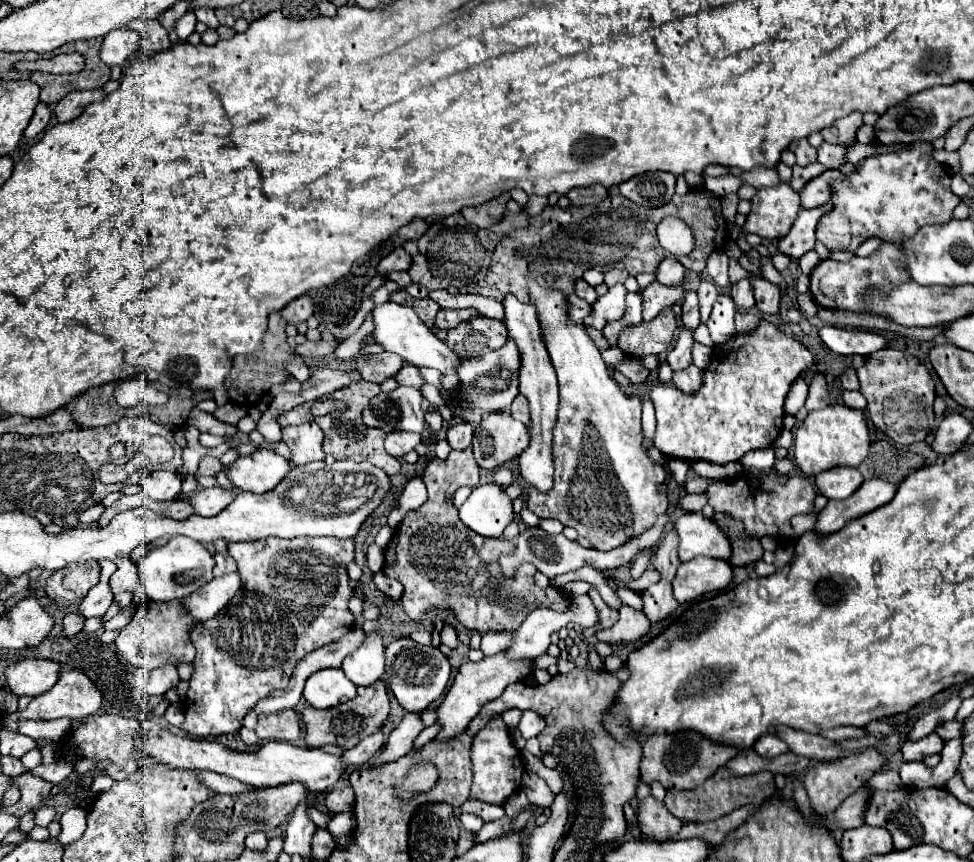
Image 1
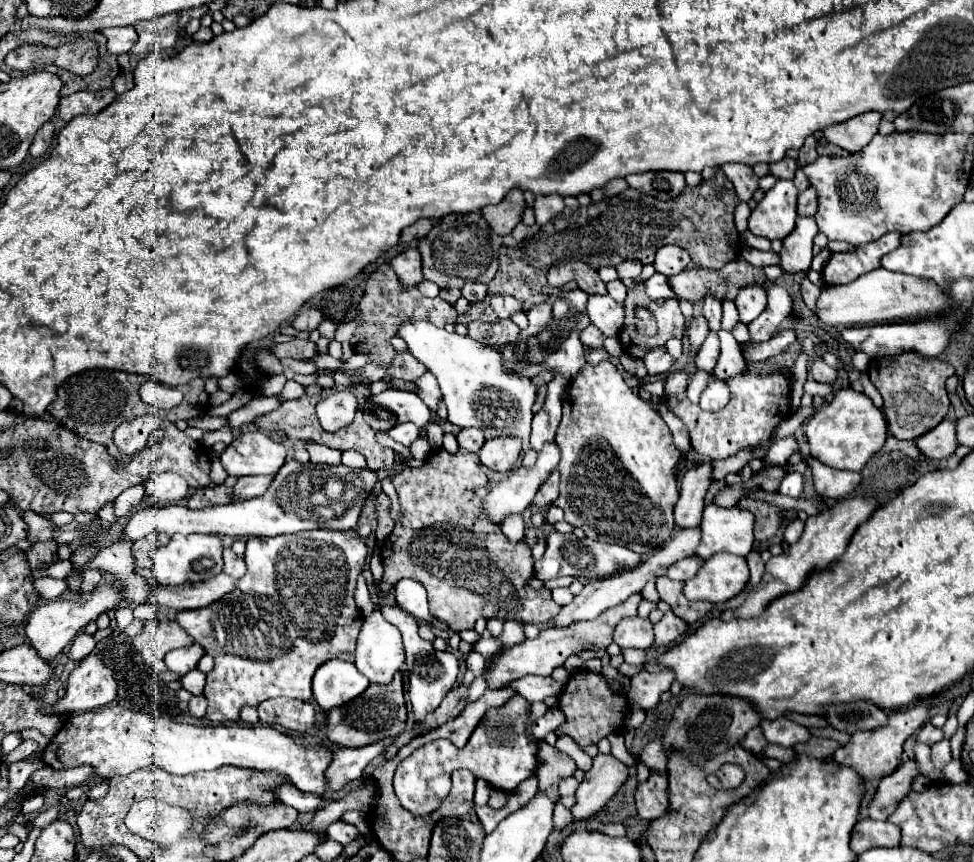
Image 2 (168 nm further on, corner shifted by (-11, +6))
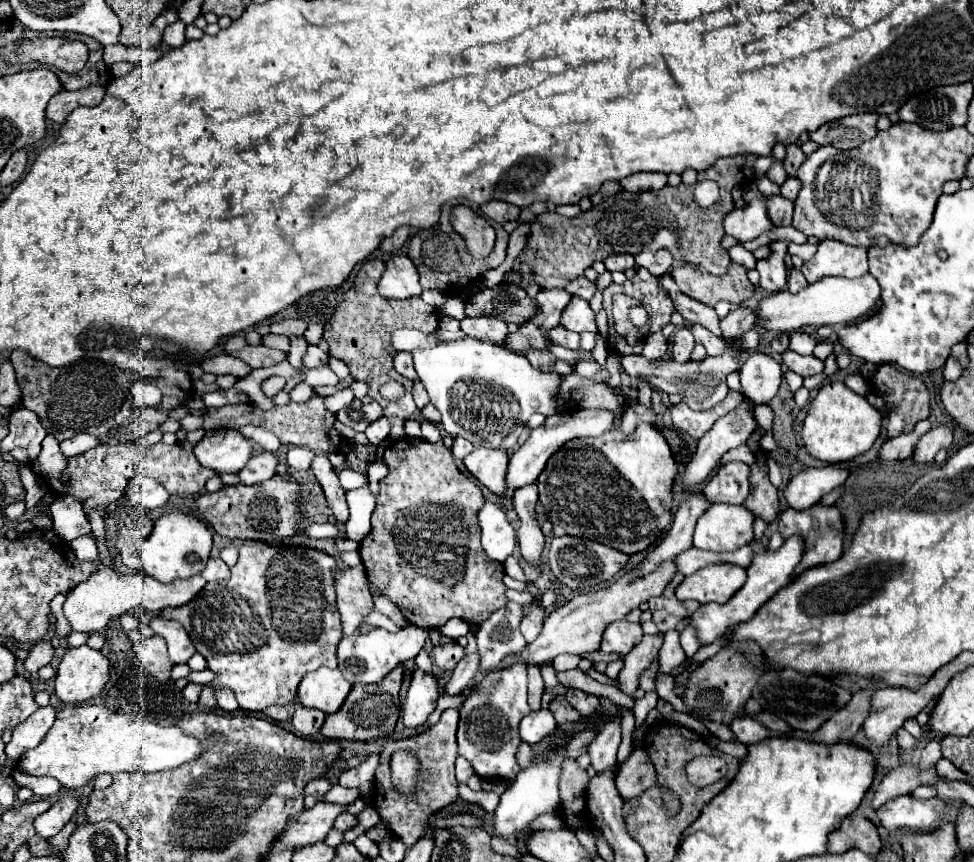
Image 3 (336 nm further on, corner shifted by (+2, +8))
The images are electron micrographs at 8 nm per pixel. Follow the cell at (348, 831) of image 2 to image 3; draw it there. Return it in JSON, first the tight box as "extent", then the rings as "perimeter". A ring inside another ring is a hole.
{"extent":[334,812,356,832],"perimeter":[[[342,812],[338,818],[336,818],[336,822],[334,822],[334,830],[338,830],[338,832],[346,832],[346,830],[350,830],[352,826],[356,826],[356,816],[352,816],[352,814],[348,814],[348,812]]]}

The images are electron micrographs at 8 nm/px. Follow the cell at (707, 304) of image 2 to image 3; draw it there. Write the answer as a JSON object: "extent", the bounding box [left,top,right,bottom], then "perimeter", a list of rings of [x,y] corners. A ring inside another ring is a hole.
{"extent":[692,326,724,356],"perimeter":[[[692,326],[692,334],[694,334],[694,338],[696,338],[696,342],[700,342],[706,350],[708,350],[708,354],[710,356],[718,356],[722,350],[724,350],[724,340],[722,338],[718,338],[718,336],[714,336],[708,328],[704,328],[704,326]]]}

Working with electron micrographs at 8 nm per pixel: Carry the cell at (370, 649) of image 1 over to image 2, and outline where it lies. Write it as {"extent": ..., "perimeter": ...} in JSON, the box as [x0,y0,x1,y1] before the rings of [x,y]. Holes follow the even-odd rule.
{"extent":[355,610,405,684],"perimeter":[[[375,610],[371,616],[365,618],[361,632],[357,636],[357,652],[355,652],[355,666],[357,670],[373,684],[389,684],[393,680],[393,674],[403,666],[405,662],[405,648],[401,642],[401,632],[391,626],[379,610]]]}

